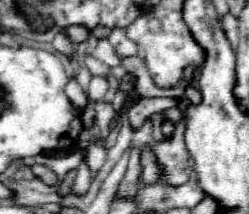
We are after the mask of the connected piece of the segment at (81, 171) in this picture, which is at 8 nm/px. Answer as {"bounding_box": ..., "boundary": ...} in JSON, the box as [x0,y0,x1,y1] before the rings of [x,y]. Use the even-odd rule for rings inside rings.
{"bounding_box":[73,159,91,195],"boundary":[[[83,159],[81,165],[77,167],[77,177],[75,177],[75,183],[73,183],[73,193],[75,195],[83,195],[89,189],[89,183],[91,183],[91,171],[89,171],[87,161]]]}

